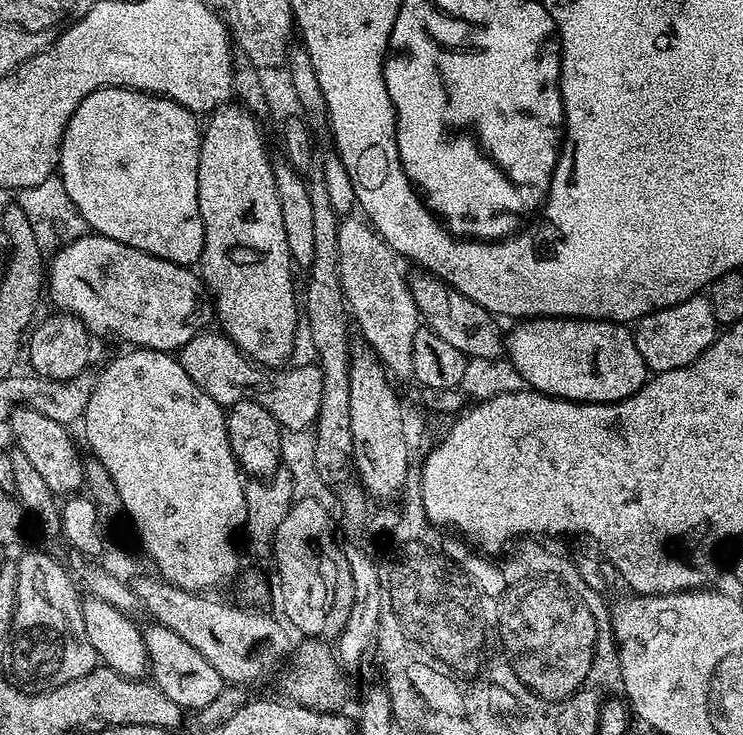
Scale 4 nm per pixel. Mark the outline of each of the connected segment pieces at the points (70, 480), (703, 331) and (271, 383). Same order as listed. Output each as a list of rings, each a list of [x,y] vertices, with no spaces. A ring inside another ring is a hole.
[[[21,407],[13,410],[6,424],[12,427],[14,444],[21,448],[22,454],[26,454],[30,466],[38,470],[46,486],[57,497],[67,498],[84,488],[84,460],[65,425],[54,422],[54,418],[46,418],[46,414],[38,414],[38,410]]]
[[[697,294],[686,298],[686,302],[678,302],[678,306],[663,308],[635,321],[634,335],[638,354],[653,372],[678,370],[690,362],[694,362],[715,342],[718,325],[714,318],[714,306],[707,295]]]
[[[201,330],[179,349],[180,365],[194,378],[203,392],[210,394],[214,402],[221,406],[231,406],[243,400],[253,400],[270,410],[270,414],[286,432],[303,432],[311,429],[318,418],[322,403],[323,374],[316,362],[300,364],[297,368],[285,367],[283,370],[264,368],[254,364],[227,336],[219,331]]]

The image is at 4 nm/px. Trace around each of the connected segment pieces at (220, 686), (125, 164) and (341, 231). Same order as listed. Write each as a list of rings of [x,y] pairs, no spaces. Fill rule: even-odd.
[[[152,622],[149,628],[143,629],[144,641],[148,647],[148,663],[150,665],[150,680],[156,687],[170,698],[170,702],[178,702],[185,710],[199,710],[210,706],[218,694],[226,687],[226,681],[218,670],[198,652],[189,642],[180,638],[173,630],[164,625]]]
[[[100,88],[81,102],[78,110],[74,110],[60,143],[58,174],[66,186],[66,194],[70,194],[70,202],[78,206],[82,218],[95,235],[114,238],[114,242],[134,246],[148,256],[157,256],[175,264],[192,266],[199,261],[204,249],[204,227],[202,214],[198,210],[198,158],[202,128],[200,124],[196,125],[196,120],[197,117],[178,102],[167,100],[164,96],[154,96],[150,92],[136,92],[133,88]]]
[[[355,216],[338,225],[339,278],[345,304],[358,324],[361,339],[375,350],[385,369],[409,377],[413,370],[414,335],[420,327],[419,312],[411,285],[403,276],[399,257],[372,226]]]

